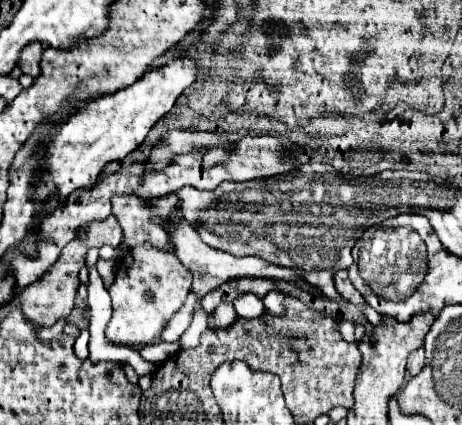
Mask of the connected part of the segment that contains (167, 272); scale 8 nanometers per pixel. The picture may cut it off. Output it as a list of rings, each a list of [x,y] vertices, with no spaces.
[[[138,245],[136,249],[130,249],[128,255],[132,263],[116,269],[116,281],[108,289],[114,311],[106,337],[120,345],[144,345],[156,339],[170,317],[184,305],[190,293],[192,275],[184,269],[176,255],[162,253],[152,245]]]

